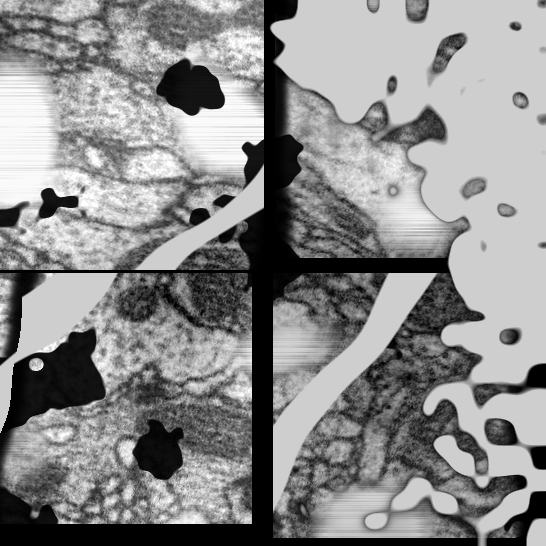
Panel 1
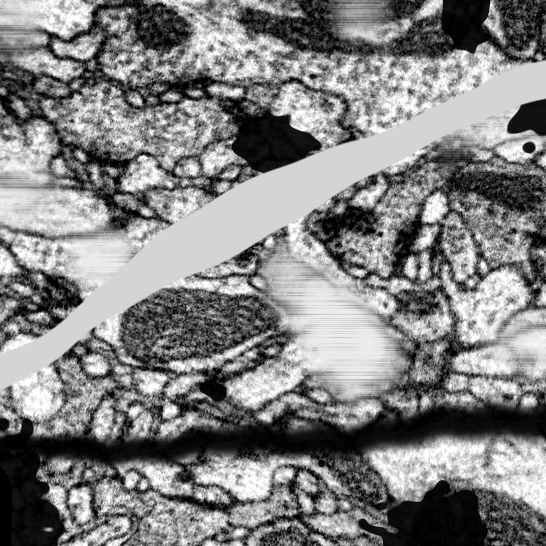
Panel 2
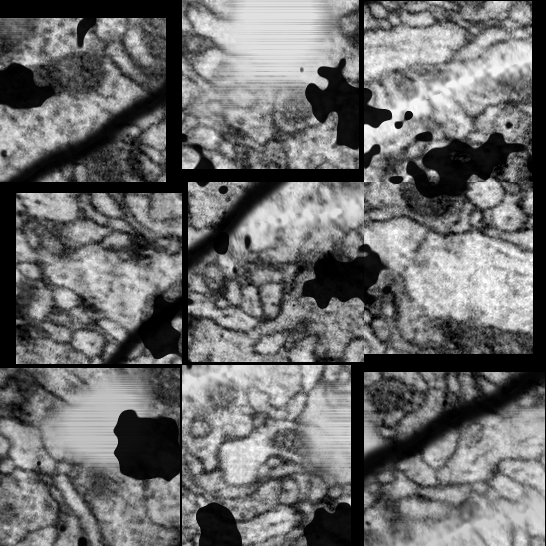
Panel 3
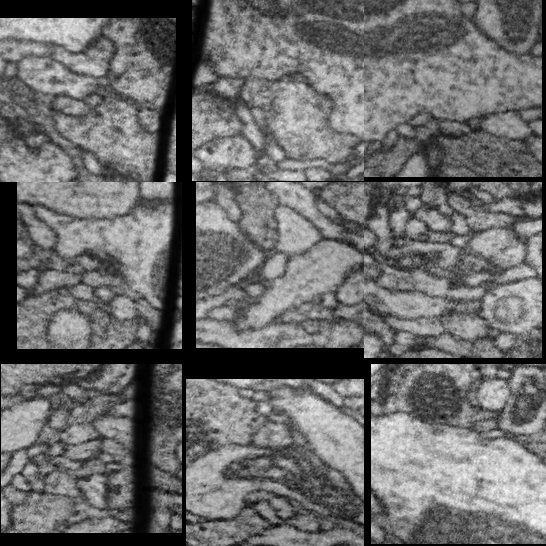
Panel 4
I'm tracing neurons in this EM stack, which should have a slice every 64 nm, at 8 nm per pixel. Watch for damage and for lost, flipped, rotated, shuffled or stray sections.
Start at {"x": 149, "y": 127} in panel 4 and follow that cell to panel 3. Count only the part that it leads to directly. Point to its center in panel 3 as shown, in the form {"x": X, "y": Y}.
{"x": 294, "y": 109}

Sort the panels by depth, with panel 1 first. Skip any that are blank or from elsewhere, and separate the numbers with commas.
1, 2, 4, 3

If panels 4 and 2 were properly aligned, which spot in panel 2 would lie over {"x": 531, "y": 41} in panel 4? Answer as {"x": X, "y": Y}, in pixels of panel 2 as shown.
{"x": 538, "y": 38}

